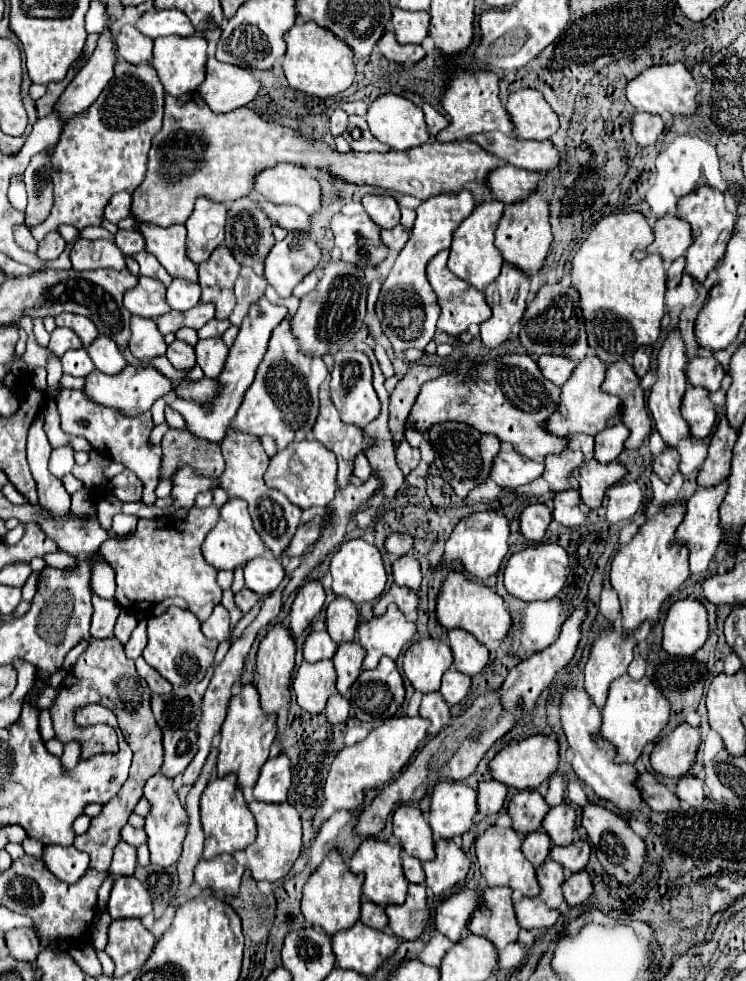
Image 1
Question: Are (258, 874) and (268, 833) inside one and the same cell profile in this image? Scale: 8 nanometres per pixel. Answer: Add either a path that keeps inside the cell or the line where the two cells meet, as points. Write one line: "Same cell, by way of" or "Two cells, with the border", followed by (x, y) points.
Same cell, by way of (273, 855)

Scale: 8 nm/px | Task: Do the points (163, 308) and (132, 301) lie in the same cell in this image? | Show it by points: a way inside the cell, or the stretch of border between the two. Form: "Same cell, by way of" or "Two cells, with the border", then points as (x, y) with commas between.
Same cell, by way of (147, 308)

